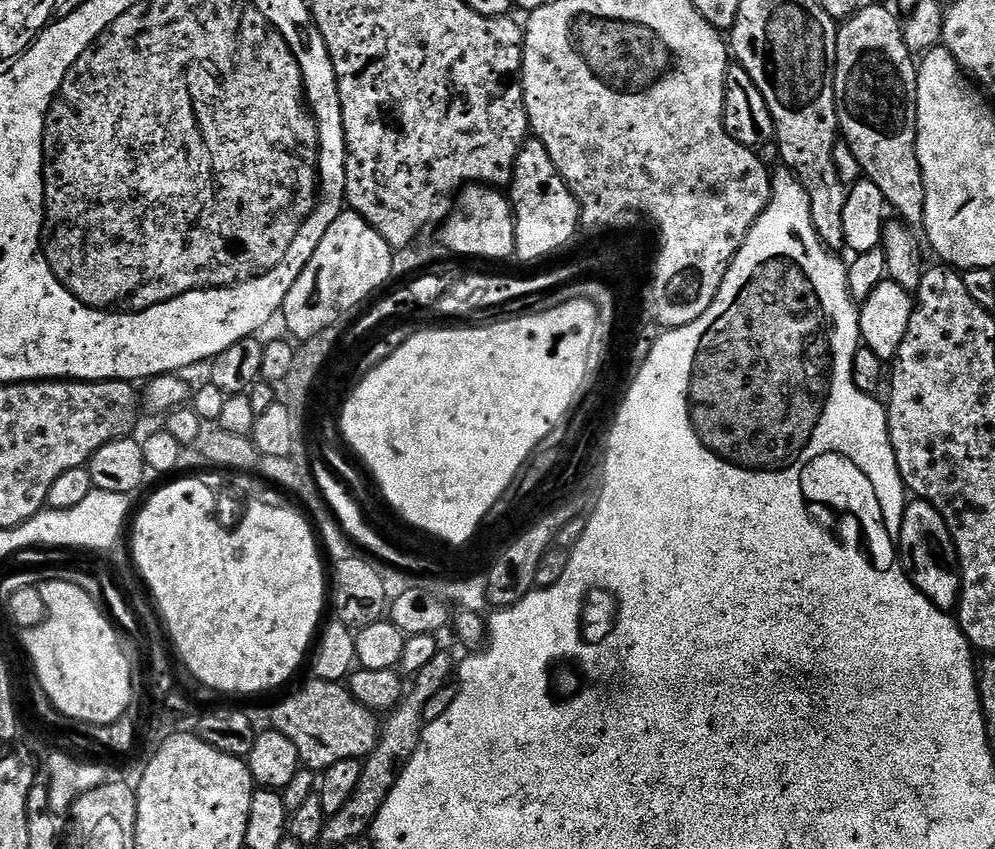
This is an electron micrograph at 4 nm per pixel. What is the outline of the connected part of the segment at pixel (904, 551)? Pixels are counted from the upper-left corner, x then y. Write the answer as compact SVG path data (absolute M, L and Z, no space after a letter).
M913 499L905 505L898 547L904 572L914 582L917 590L926 594L944 612L955 611L963 588L960 560L957 558L949 527L932 504L925 500Z

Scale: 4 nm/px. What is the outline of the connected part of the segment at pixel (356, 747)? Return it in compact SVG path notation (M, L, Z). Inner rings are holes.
M315 678L309 681L305 688L298 689L293 696L273 706L271 727L294 742L301 765L312 770L329 768L334 766L334 762L367 757L374 750L381 732L374 713L359 704L343 683Z

